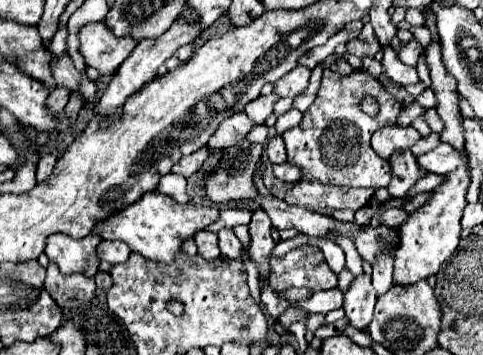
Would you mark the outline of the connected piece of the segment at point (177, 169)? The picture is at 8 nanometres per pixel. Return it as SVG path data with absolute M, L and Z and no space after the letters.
M204 147L204 149L198 149L196 153L190 153L188 157L182 157L182 159L172 167L172 173L182 175L182 177L190 177L192 173L196 173L196 171L202 167L202 163L206 161L206 157L208 157L208 149L206 149L206 147Z

